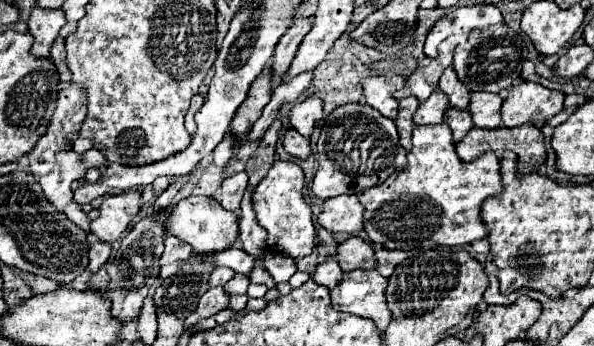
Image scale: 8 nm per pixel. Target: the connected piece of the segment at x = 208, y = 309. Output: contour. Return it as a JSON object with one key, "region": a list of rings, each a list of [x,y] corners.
{"region":[[[211,287],[201,299],[199,299],[199,305],[197,305],[197,311],[193,311],[193,315],[189,315],[185,319],[185,327],[189,329],[191,325],[211,317],[213,313],[225,309],[229,305],[229,295],[223,287]]]}

